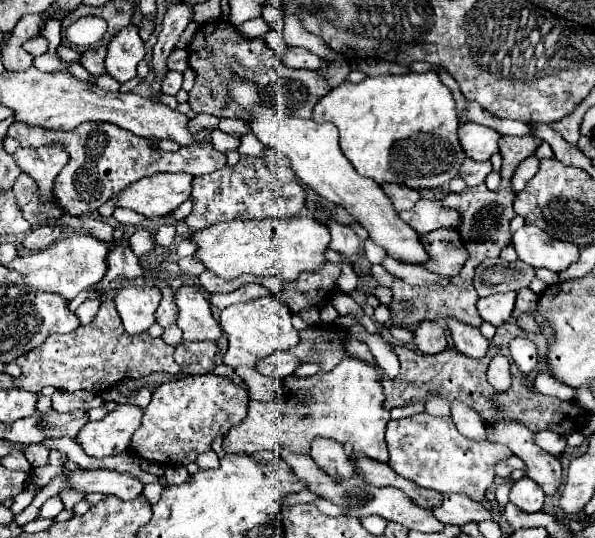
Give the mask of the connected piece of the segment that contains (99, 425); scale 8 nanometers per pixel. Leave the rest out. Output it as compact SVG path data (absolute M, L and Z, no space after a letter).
M120 403L100 421L88 421L76 441L92 457L118 455L128 449L130 437L142 423L144 409L132 403Z

